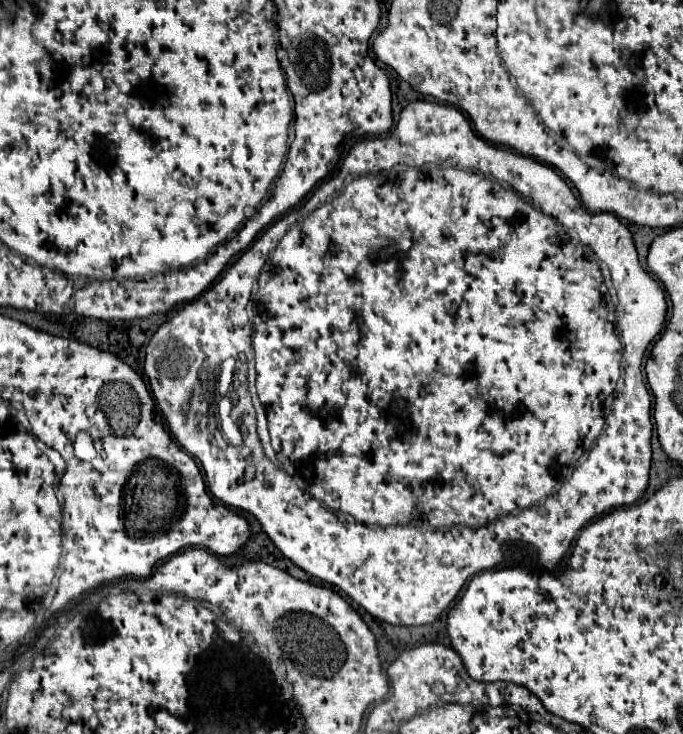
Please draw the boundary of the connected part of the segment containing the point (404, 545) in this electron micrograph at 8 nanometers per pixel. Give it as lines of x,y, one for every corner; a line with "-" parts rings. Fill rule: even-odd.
413,101
401,111
399,123
387,135
367,137
363,141
357,141
345,155
337,175
323,181
323,185
299,209
275,221
253,243
253,247
247,249
233,263
233,267
229,267
223,273
223,277
211,289
207,289
197,299
185,303
171,319
167,319
157,329
157,333
151,337
147,345
145,375
149,377
153,397
165,417
171,435
185,451
189,451
193,457
201,461
209,483
209,491
221,503
247,511
249,515
259,519
263,531
281,549
281,553
287,559
291,559
305,573
337,585
373,617
395,625
425,625
439,619
439,615
453,603
459,589
465,585
465,581
471,575
501,565
505,561
507,547
513,547
509,543
529,545
535,563
545,571
557,573
573,539
587,523
591,523
609,509
633,505
643,497
645,489
649,487
653,425
651,425
651,395
643,383
641,365
647,347
651,345
651,341
655,341
655,337
663,327
665,311
667,303
663,289
639,265
631,233
615,215
587,211
583,203
573,195
571,187
557,175
557,171
551,165
491,145
471,129
469,121
459,109
433,101
-
401,163
423,165
423,167
389,169
-
267,267
271,271
277,271
279,275
281,273
295,275
295,279
273,279
277,275
269,275
271,281
289,287
267,287
267,315
253,321
257,393
267,413
271,445
277,453
279,465
285,471
265,459
255,427
247,433
245,445
241,449
227,447
225,451
219,449
217,455
211,453
209,431
207,431
207,399
203,393
203,385
199,381
199,369
207,357
223,361
227,357
247,357
251,353
251,321
247,317
245,307
251,301
253,285
255,283
267,285
-
291,475
305,479
303,483
311,497
299,487
297,479
-
389,525
415,525
415,527
431,527
443,531
415,531
415,527
389,527

